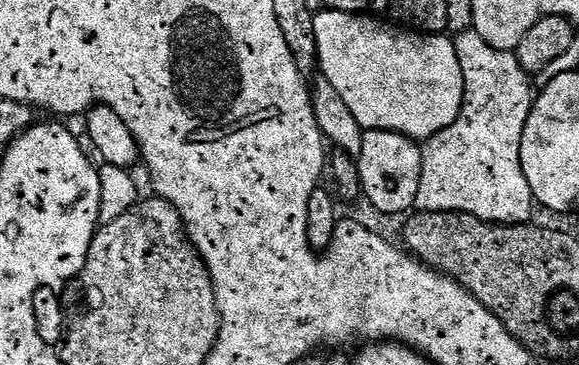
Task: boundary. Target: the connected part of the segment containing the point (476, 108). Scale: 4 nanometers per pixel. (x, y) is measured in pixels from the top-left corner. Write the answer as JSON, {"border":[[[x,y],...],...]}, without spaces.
{"border":[[[469,30],[454,38],[454,47],[456,56],[460,56],[460,72],[464,72],[464,100],[462,101],[462,111],[460,116],[448,128],[444,128],[436,136],[425,139],[422,146],[422,167],[420,168],[420,188],[416,192],[415,207],[418,210],[427,210],[428,212],[460,212],[468,216],[476,216],[485,222],[493,222],[499,226],[520,226],[531,221],[530,218],[536,211],[536,203],[532,196],[532,188],[528,188],[528,180],[524,176],[524,168],[520,164],[520,140],[524,136],[524,124],[528,124],[530,108],[534,105],[535,95],[530,94],[531,75],[527,74],[517,59],[513,50],[497,50],[492,48],[481,38],[476,31]]]}

